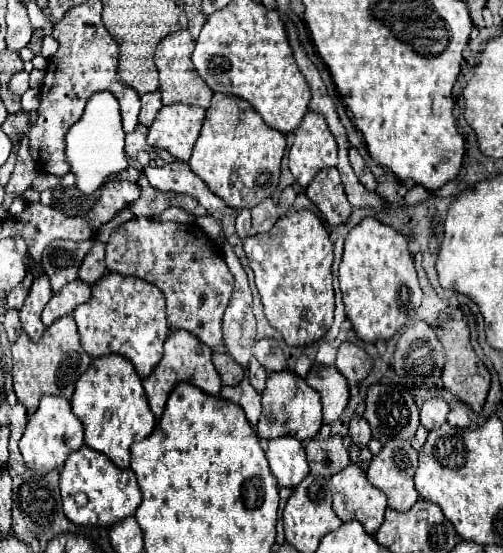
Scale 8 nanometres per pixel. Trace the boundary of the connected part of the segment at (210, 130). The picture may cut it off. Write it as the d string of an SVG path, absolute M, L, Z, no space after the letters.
M213 95L189 167L227 207L251 209L271 197L279 183L279 167L285 153L285 135L267 127L261 115L241 97Z

